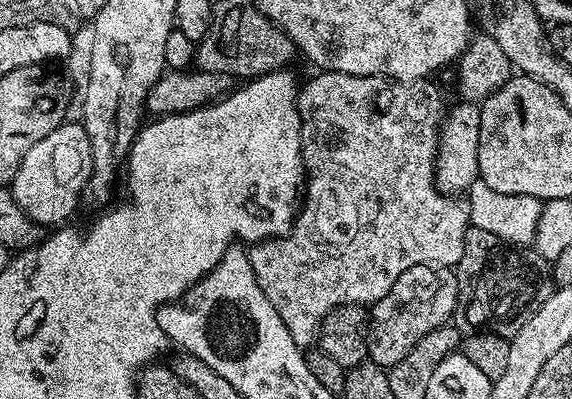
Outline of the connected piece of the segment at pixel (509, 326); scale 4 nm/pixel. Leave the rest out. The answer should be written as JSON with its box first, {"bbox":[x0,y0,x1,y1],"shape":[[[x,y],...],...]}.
{"bbox":[455,226,555,338],"shape":[[[470,226],[465,235],[465,245],[463,246],[463,255],[461,261],[455,265],[455,275],[457,277],[457,306],[460,315],[465,315],[465,320],[470,324],[470,329],[484,330],[487,332],[494,332],[496,336],[503,336],[506,338],[512,338],[516,332],[523,330],[523,326],[527,322],[527,318],[531,318],[531,314],[535,314],[535,310],[539,310],[539,306],[543,306],[543,302],[552,292],[555,291],[555,281],[553,279],[553,270],[550,261],[544,260],[536,250],[532,247],[513,247],[512,244],[505,243],[504,240],[500,240],[495,234],[489,234],[486,230],[477,229]]]}

